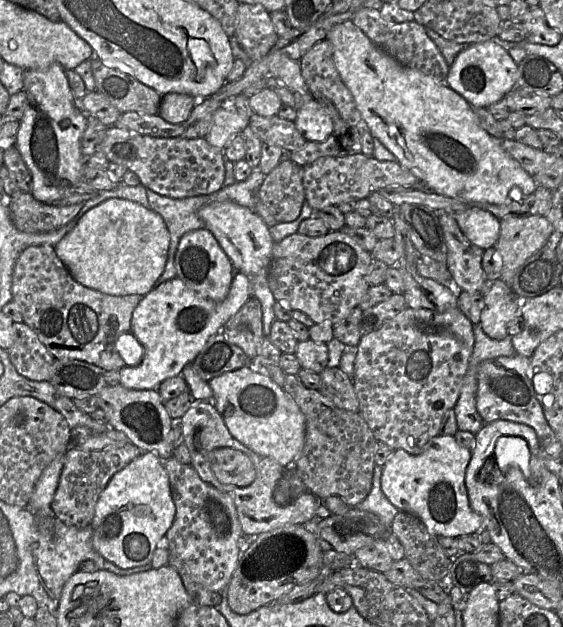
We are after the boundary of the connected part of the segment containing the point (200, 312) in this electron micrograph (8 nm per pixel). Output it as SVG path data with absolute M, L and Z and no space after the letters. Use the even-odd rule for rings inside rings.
M244 273L234 276L227 297L220 302L203 298L191 290L181 279L175 277L154 287L144 295L133 311L131 332L143 346L144 355L136 366L126 366L118 371L120 385L133 390L157 390L166 379L180 376L184 367L190 365L211 336L220 332L225 323L233 317L252 297L251 278Z

